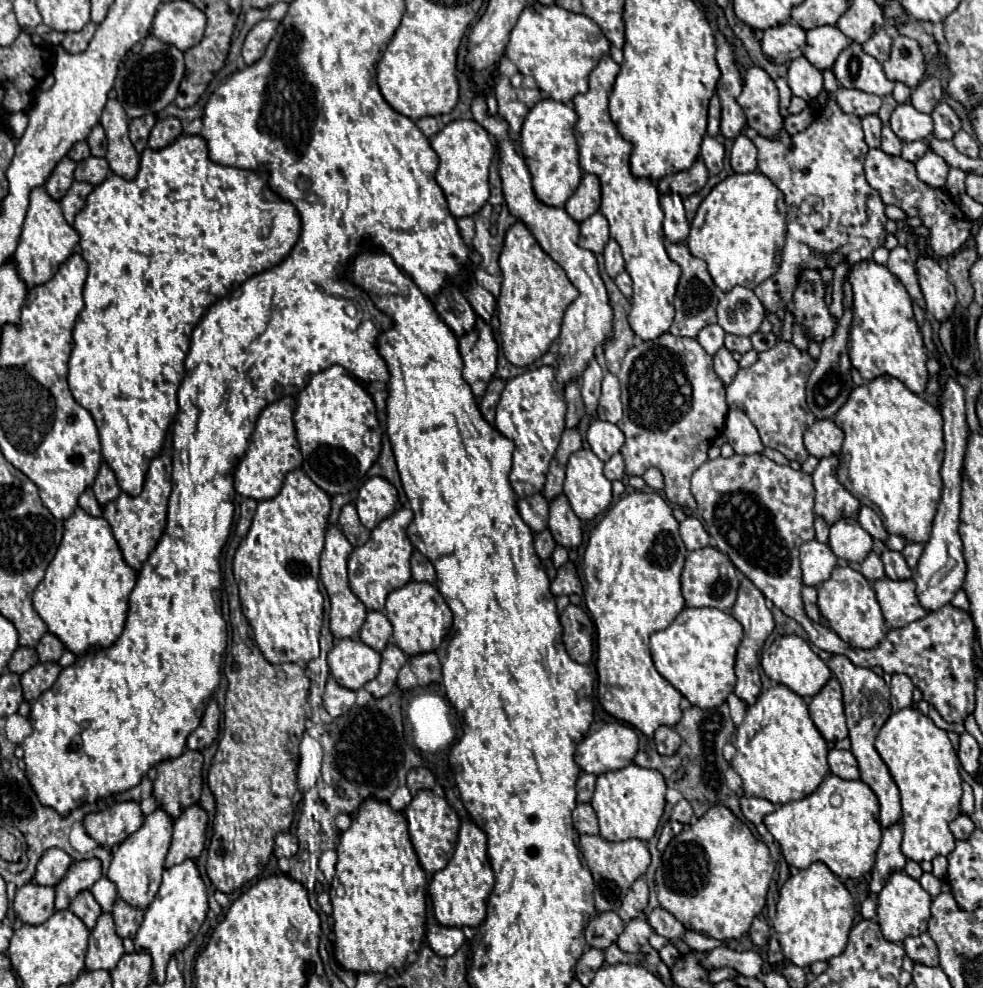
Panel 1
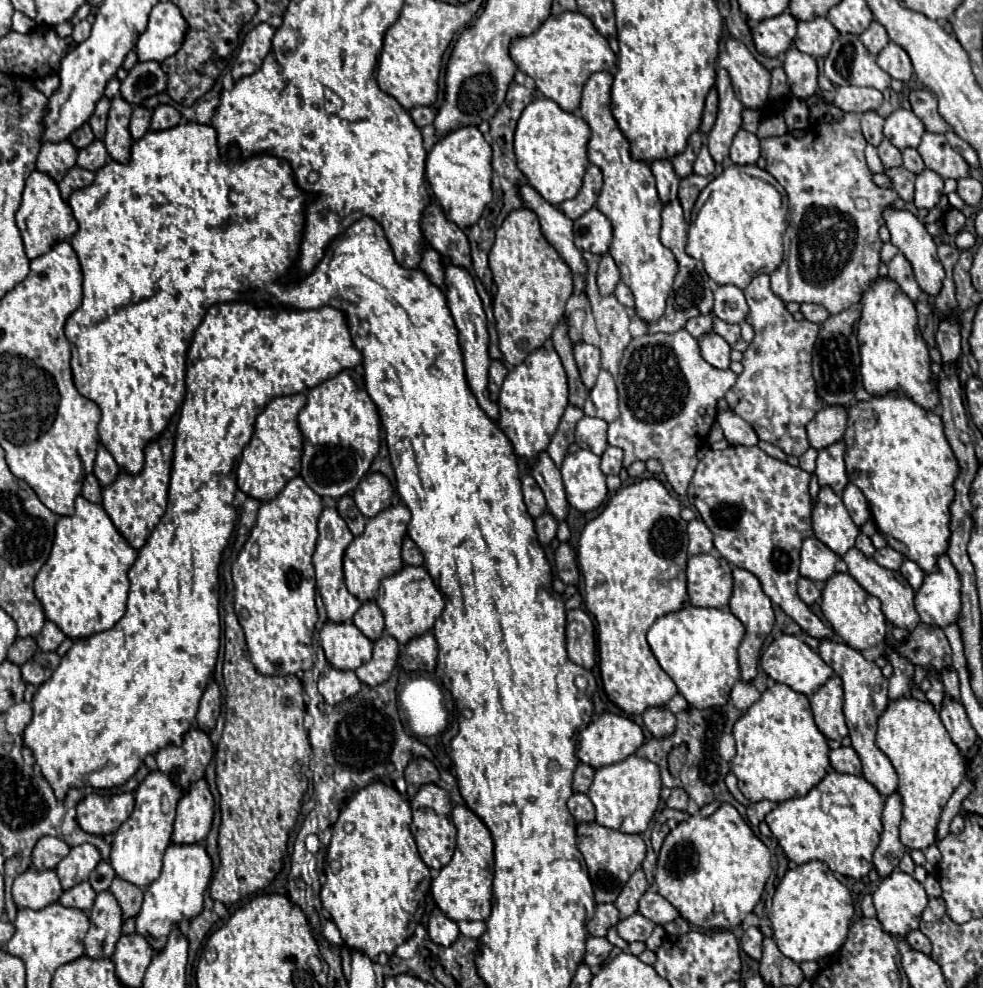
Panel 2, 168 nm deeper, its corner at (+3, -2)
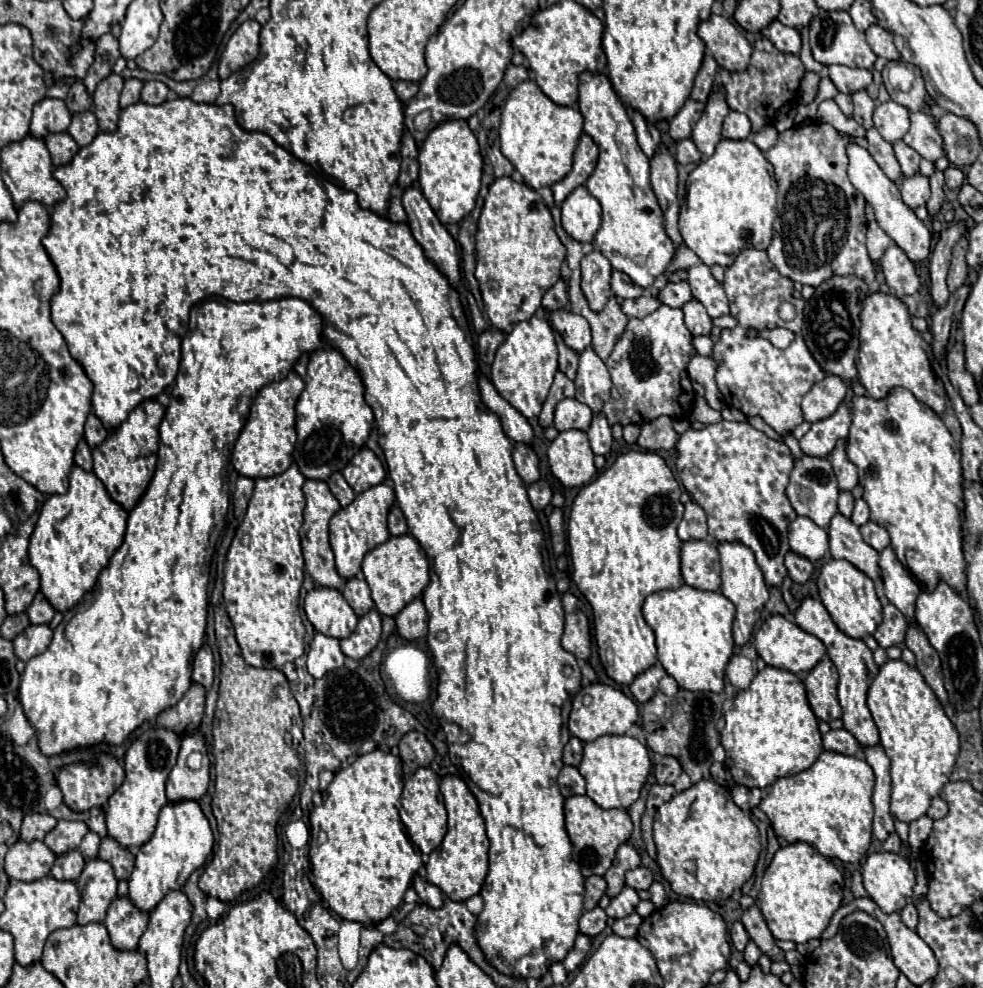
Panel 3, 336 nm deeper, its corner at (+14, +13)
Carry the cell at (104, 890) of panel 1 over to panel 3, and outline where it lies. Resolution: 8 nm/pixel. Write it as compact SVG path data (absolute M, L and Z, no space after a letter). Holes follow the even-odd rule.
M88 832L84 838L82 838L82 844L78 846L78 850L82 852L82 856L86 860L90 858L96 858L98 856L98 848L100 848L100 836L96 832Z

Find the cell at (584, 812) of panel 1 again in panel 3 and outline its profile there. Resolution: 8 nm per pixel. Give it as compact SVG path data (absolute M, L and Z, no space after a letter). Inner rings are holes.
M564 766L564 768L560 770L558 786L560 786L560 792L562 792L564 798L586 792L586 782L584 782L584 778L582 778L582 774L578 772L576 766Z

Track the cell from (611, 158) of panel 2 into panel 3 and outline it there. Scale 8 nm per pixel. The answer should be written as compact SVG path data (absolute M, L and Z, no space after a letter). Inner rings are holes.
M580 74L578 108L584 116L584 132L590 134L600 148L596 170L586 182L586 188L602 206L602 224L593 240L594 249L610 260L614 270L628 274L634 284L650 288L656 276L672 262L674 242L666 236L664 212L650 188L648 156L638 148L626 106L604 74Z

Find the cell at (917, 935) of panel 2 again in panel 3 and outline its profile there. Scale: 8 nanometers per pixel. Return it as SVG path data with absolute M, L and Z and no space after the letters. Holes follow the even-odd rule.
M910 902L910 904L906 904L906 908L902 908L902 912L900 912L900 916L902 916L902 922L908 926L908 928L916 928L916 924L918 924L918 910L916 910L916 906Z

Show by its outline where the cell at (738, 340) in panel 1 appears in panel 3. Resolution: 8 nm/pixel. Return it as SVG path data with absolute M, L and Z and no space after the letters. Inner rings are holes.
M698 264L688 270L688 284L692 288L692 296L698 298L708 310L710 318L718 318L728 314L728 300L722 284L714 280L710 268L706 264Z

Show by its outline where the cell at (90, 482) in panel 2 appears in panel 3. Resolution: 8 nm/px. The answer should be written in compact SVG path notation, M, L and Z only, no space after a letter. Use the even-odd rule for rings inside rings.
M82 438L76 446L76 456L74 456L74 462L84 468L84 470L92 470L92 456L90 456L90 446L86 444L86 440Z

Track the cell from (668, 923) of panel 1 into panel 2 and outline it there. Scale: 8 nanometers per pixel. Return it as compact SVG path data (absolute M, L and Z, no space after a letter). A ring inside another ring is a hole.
M647 891L639 899L639 913L661 927L665 927L667 923L671 923L679 917L679 911L669 901L665 901L661 895L657 895L653 891Z

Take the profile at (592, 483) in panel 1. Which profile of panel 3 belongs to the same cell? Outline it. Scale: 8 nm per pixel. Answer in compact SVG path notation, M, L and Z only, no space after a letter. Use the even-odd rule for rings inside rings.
M582 430L560 432L548 448L548 462L552 474L570 488L584 486L596 476L594 454Z

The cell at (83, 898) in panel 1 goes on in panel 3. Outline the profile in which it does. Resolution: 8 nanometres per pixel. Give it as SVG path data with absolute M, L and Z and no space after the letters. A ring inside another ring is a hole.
M74 850L58 856L50 874L58 880L76 880L82 868L84 868L84 856L78 850Z

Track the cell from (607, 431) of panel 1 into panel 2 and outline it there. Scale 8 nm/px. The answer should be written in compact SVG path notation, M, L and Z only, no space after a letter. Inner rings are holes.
M583 417L577 423L577 443L583 449L593 451L595 455L603 455L605 447L609 447L607 443L607 423L603 419L595 419L595 417Z

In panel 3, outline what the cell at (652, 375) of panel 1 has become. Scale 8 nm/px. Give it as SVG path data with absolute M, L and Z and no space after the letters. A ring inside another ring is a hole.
M660 304L658 310L644 318L630 318L626 332L616 342L606 360L614 388L612 398L604 404L604 416L610 424L644 424L662 414L670 418L688 416L694 390L688 378L688 358L694 354L692 334L684 326L680 308Z

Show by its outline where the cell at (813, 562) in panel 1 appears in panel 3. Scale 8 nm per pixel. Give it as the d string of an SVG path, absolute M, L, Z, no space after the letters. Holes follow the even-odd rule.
M798 516L790 524L788 538L790 538L790 550L812 562L820 560L828 550L828 532L806 516Z

